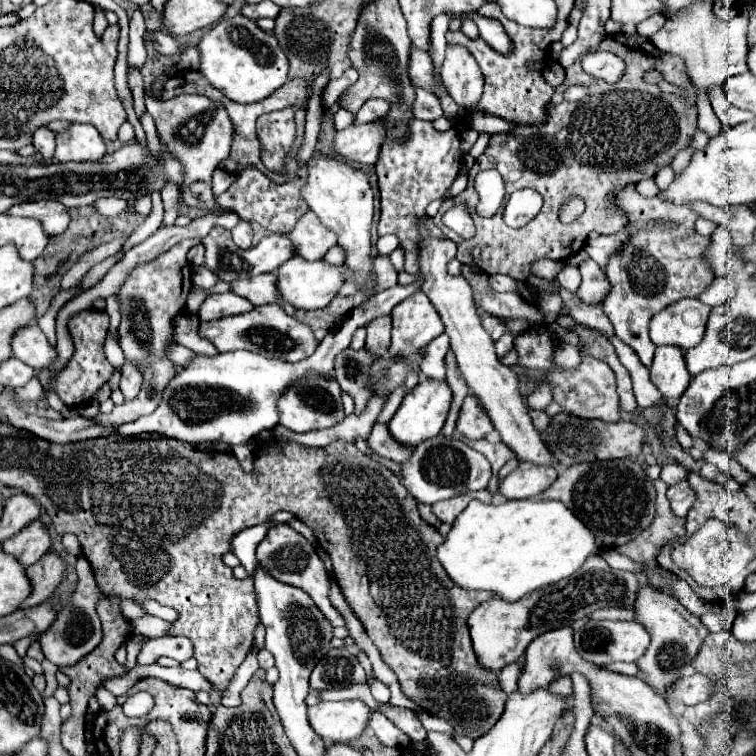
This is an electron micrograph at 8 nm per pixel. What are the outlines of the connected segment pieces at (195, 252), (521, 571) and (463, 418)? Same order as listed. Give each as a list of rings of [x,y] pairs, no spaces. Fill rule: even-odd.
[[[199,244],[193,247],[192,249],[190,249],[190,251],[187,254],[189,263],[195,267],[203,265],[204,264],[204,253],[205,253],[205,249],[202,244]]]
[[[544,499],[504,501],[500,505],[472,501],[436,547],[438,561],[458,587],[490,591],[504,601],[518,601],[540,587],[570,577],[596,551],[594,535],[574,513],[562,501]]]
[[[466,395],[456,421],[456,431],[460,431],[468,439],[484,439],[492,429],[494,427],[490,423],[490,417],[480,407],[478,397],[474,395],[474,399],[470,399],[470,395]]]

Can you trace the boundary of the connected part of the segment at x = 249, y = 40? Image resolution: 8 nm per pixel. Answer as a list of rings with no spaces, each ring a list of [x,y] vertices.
[[[244,15],[222,19],[198,43],[200,73],[212,87],[222,91],[234,103],[256,103],[274,93],[288,81],[288,63],[284,51],[272,33],[262,31]]]

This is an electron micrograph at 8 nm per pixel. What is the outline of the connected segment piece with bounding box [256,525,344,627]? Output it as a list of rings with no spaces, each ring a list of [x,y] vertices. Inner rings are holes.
[[[286,525],[270,527],[266,537],[258,543],[256,557],[260,559],[260,567],[268,575],[272,575],[276,581],[282,581],[286,585],[292,585],[292,587],[306,591],[312,597],[312,601],[316,603],[316,607],[324,613],[324,617],[332,623],[332,627],[344,625],[342,615],[332,607],[332,603],[328,599],[330,579],[328,579],[328,573],[324,569],[324,563],[308,539],[304,539],[300,533],[292,533],[292,527],[286,527]]]

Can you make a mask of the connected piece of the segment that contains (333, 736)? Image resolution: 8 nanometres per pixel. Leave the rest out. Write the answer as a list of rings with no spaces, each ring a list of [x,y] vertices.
[[[320,701],[308,707],[308,721],[324,743],[348,743],[362,735],[368,713],[362,701]]]

